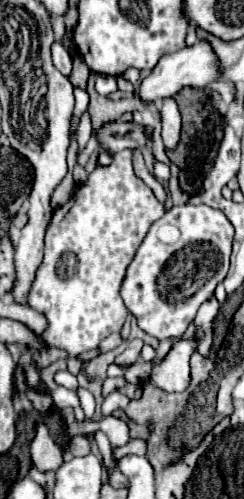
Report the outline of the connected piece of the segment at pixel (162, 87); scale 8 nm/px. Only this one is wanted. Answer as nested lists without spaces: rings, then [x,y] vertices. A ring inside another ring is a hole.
[[[196,42],[194,46],[186,46],[184,50],[180,52],[174,52],[174,54],[168,54],[164,56],[156,68],[150,72],[150,76],[146,76],[142,82],[140,82],[140,88],[134,92],[142,102],[158,102],[158,100],[164,100],[164,98],[172,98],[176,96],[176,92],[180,92],[182,88],[186,86],[192,86],[192,88],[204,88],[206,84],[214,82],[214,80],[222,80],[226,78],[220,70],[218,70],[218,60],[212,52],[212,48],[208,46],[208,42]]]

